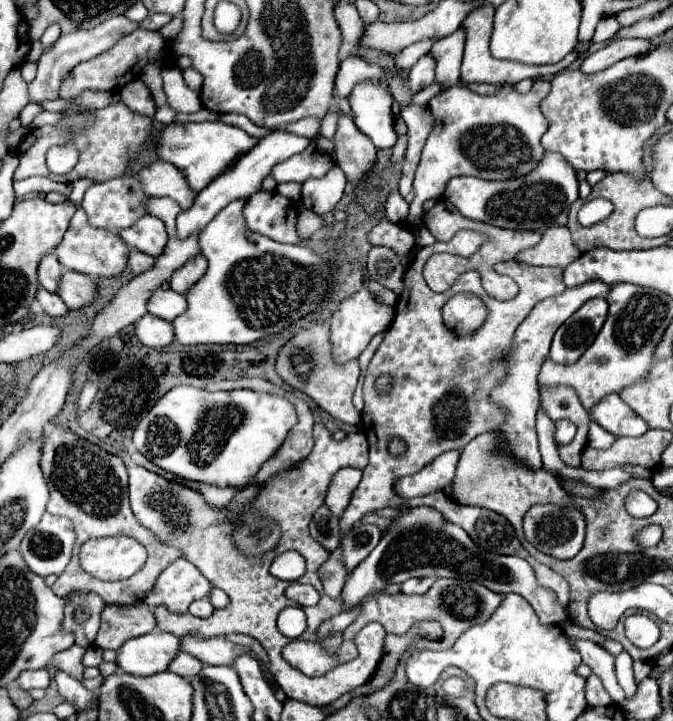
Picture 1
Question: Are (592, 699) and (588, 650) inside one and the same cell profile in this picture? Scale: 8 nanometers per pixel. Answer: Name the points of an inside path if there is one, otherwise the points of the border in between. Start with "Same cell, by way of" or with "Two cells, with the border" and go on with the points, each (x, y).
Two cells, with the border (593, 674), (598, 675), (601, 678), (601, 681), (603, 682), (603, 685), (605, 686), (607, 693), (609, 693), (609, 695), (611, 696), (613, 703)

